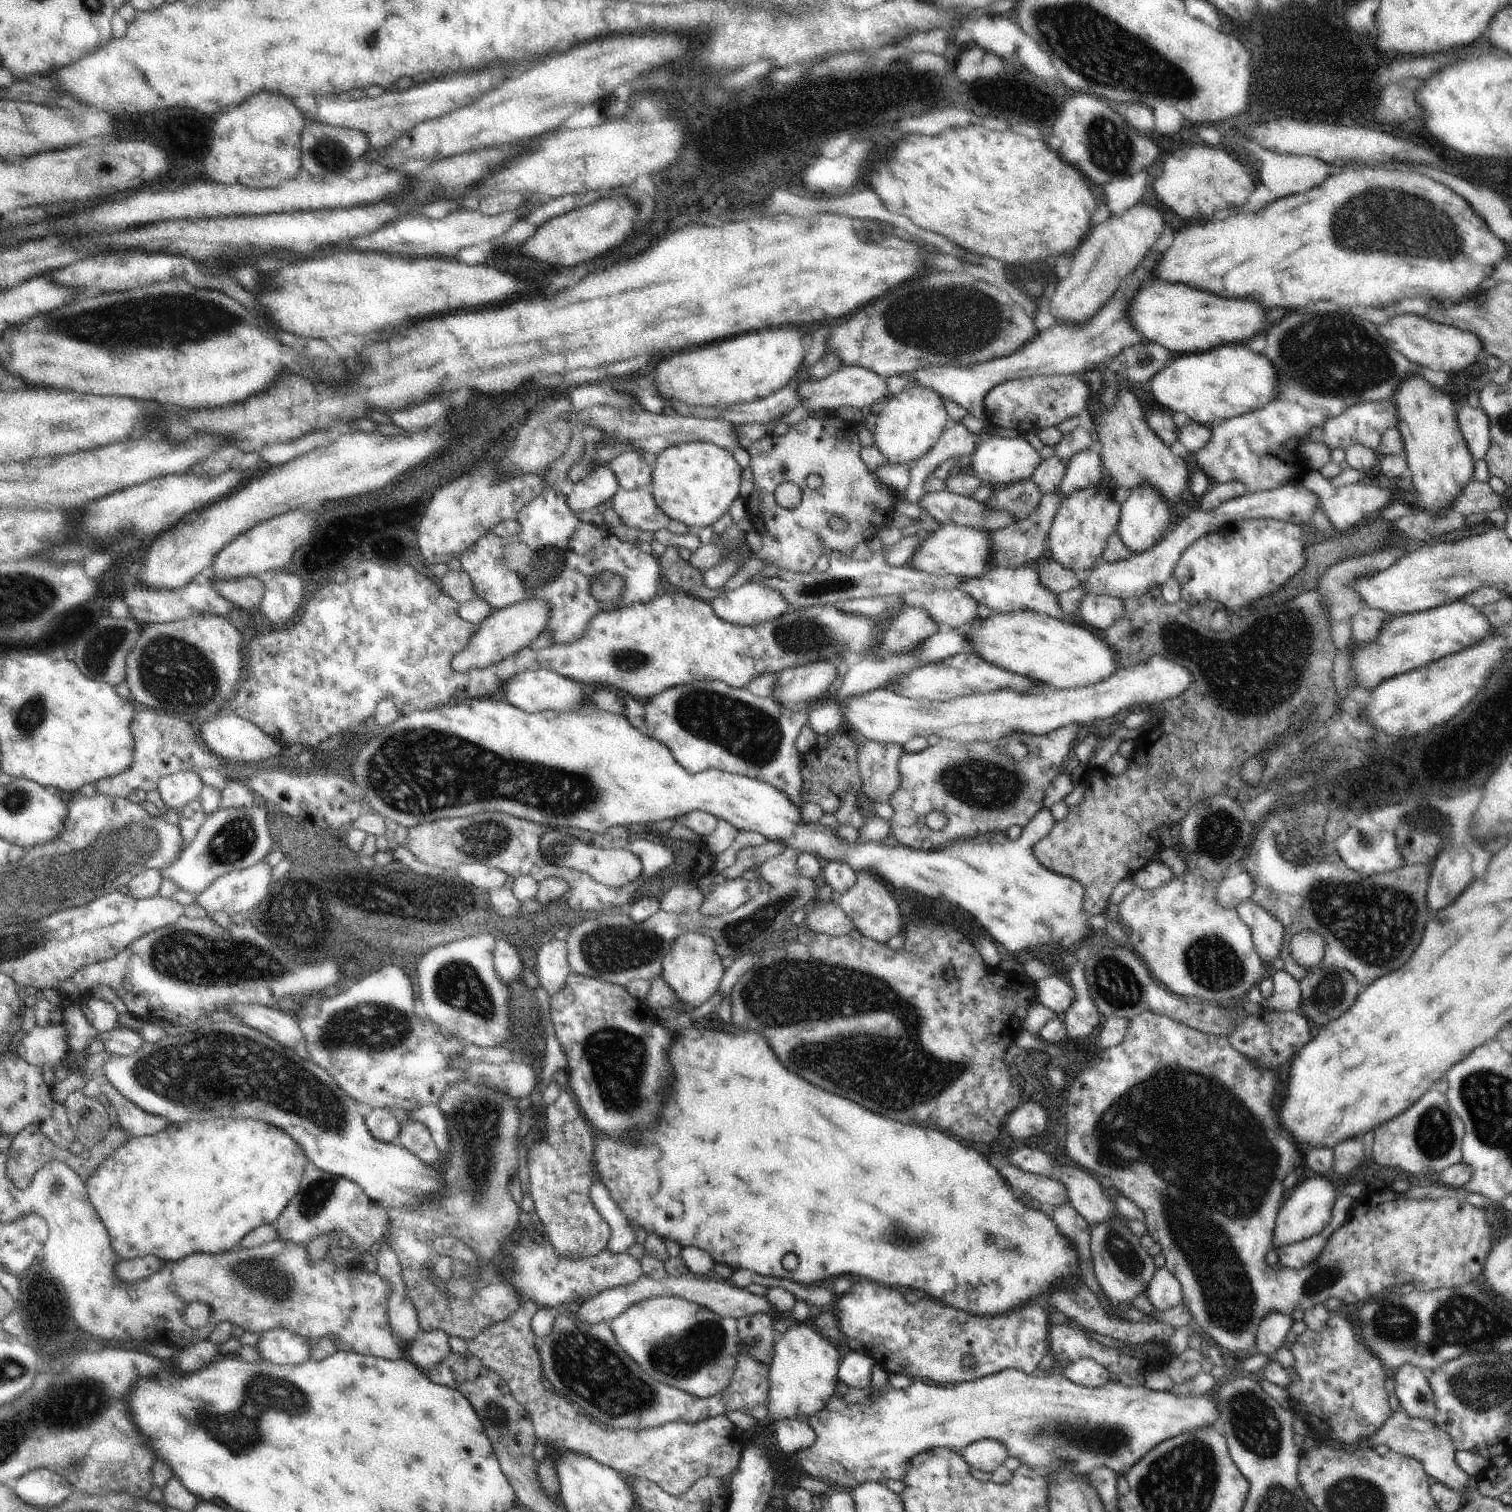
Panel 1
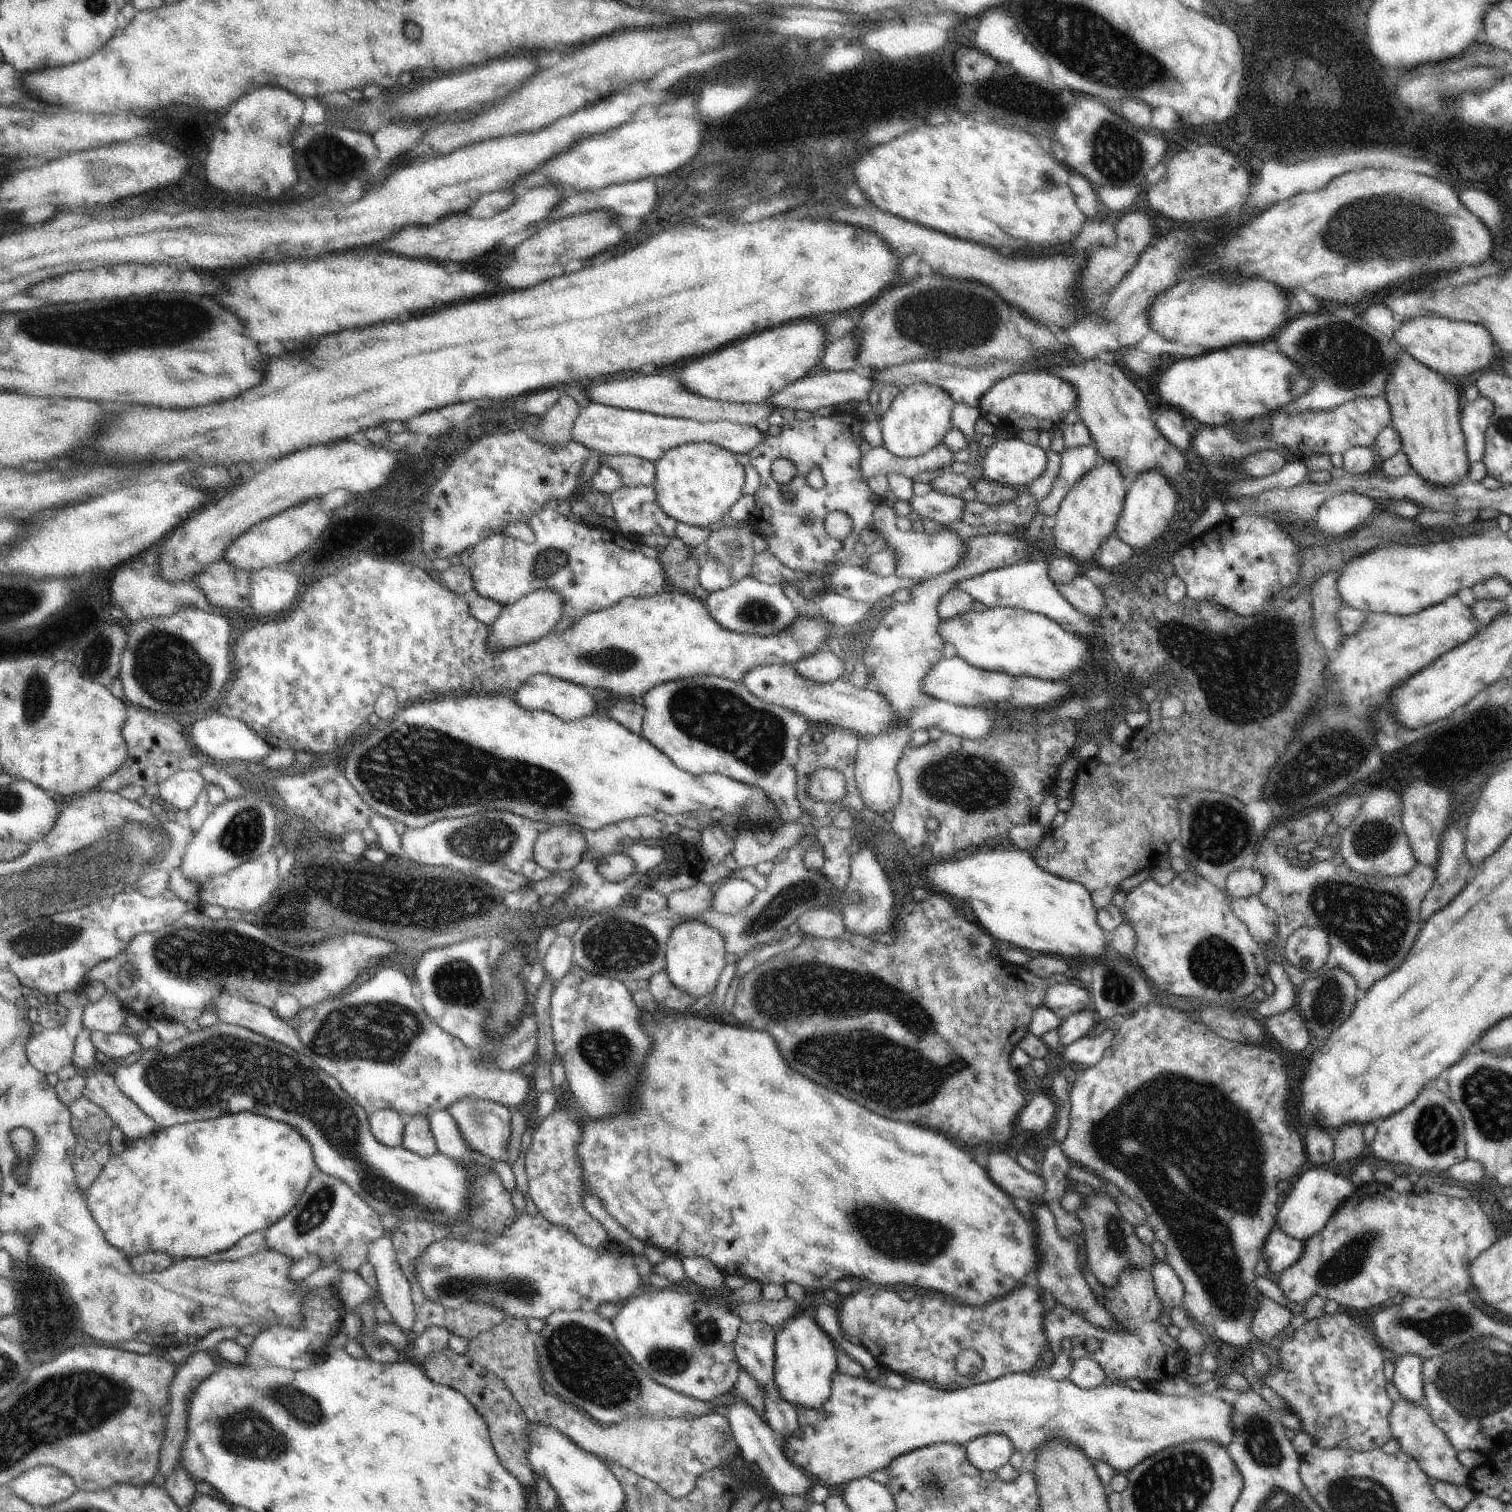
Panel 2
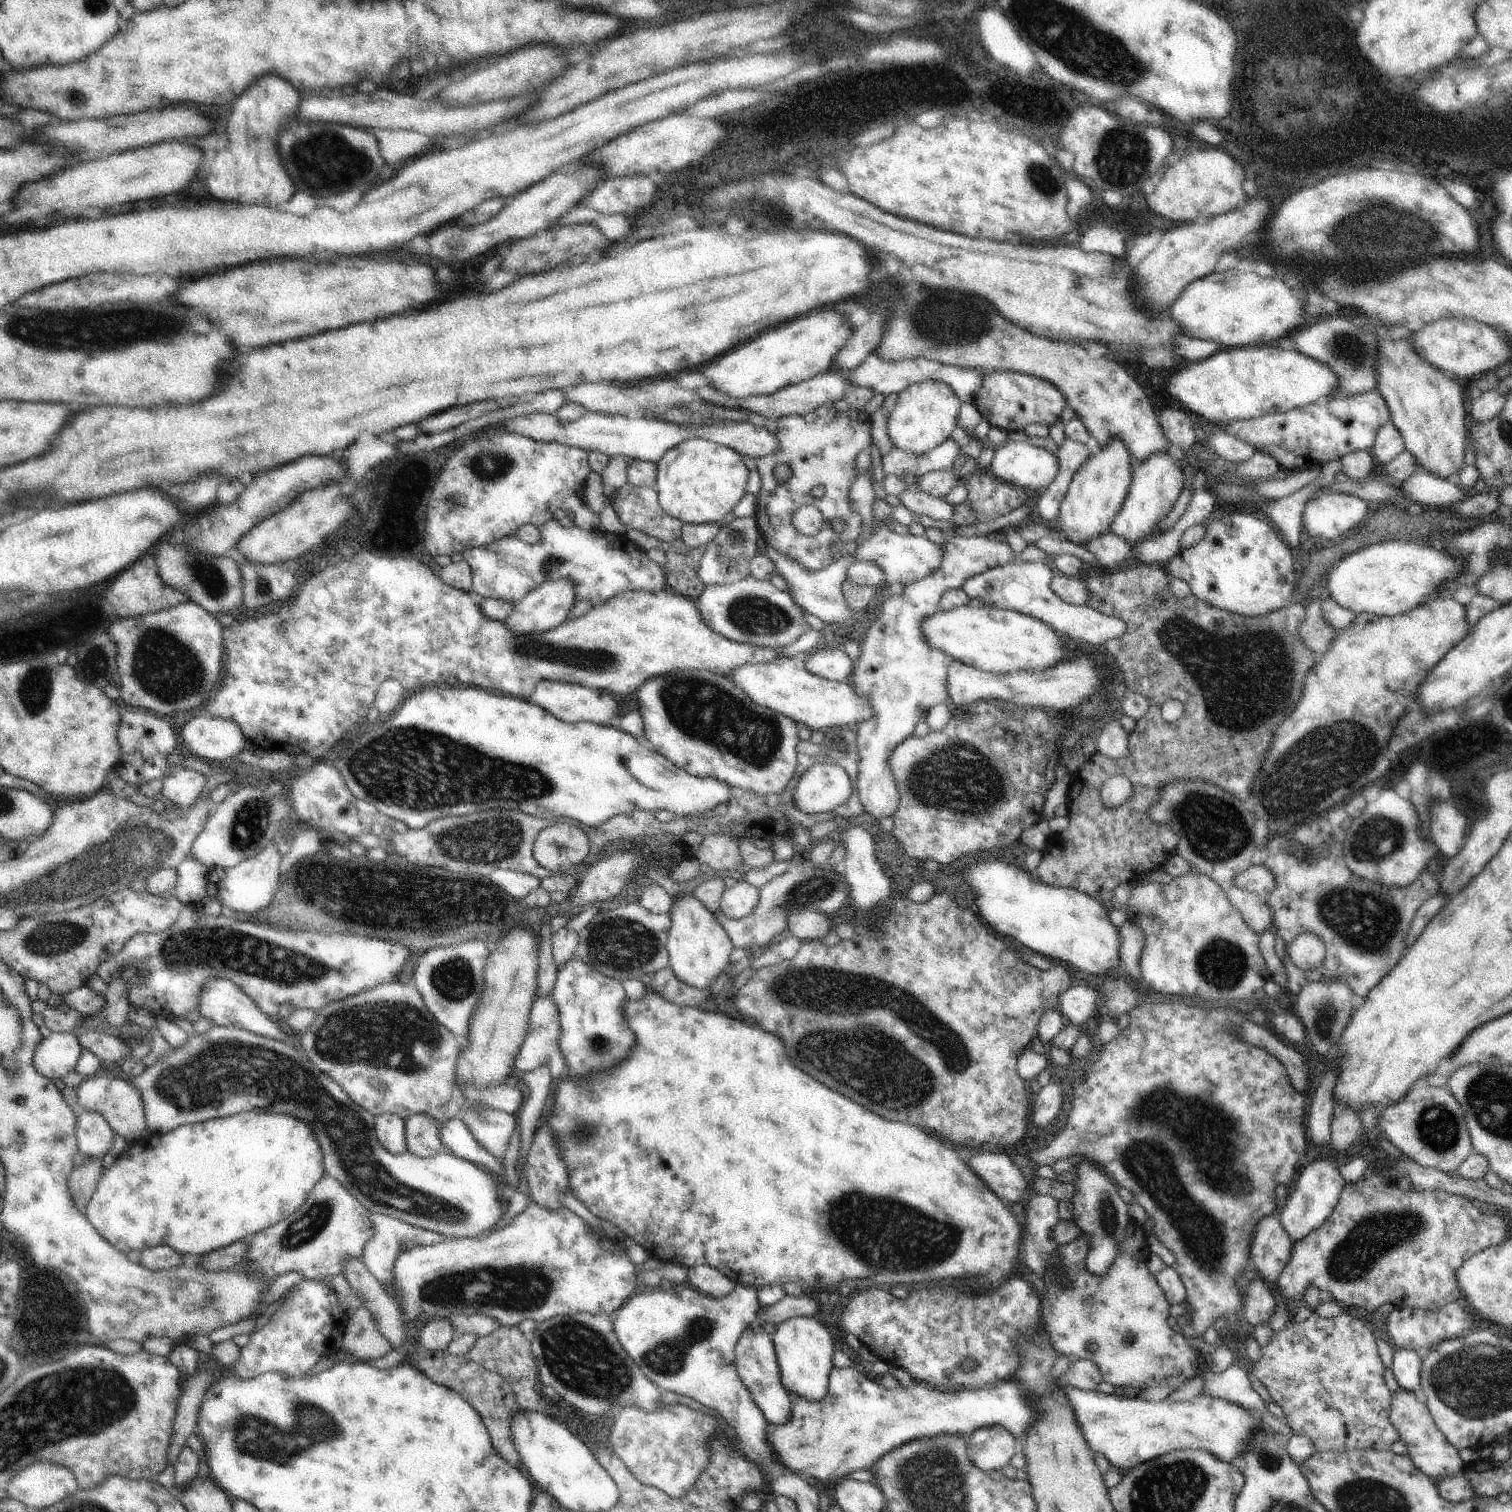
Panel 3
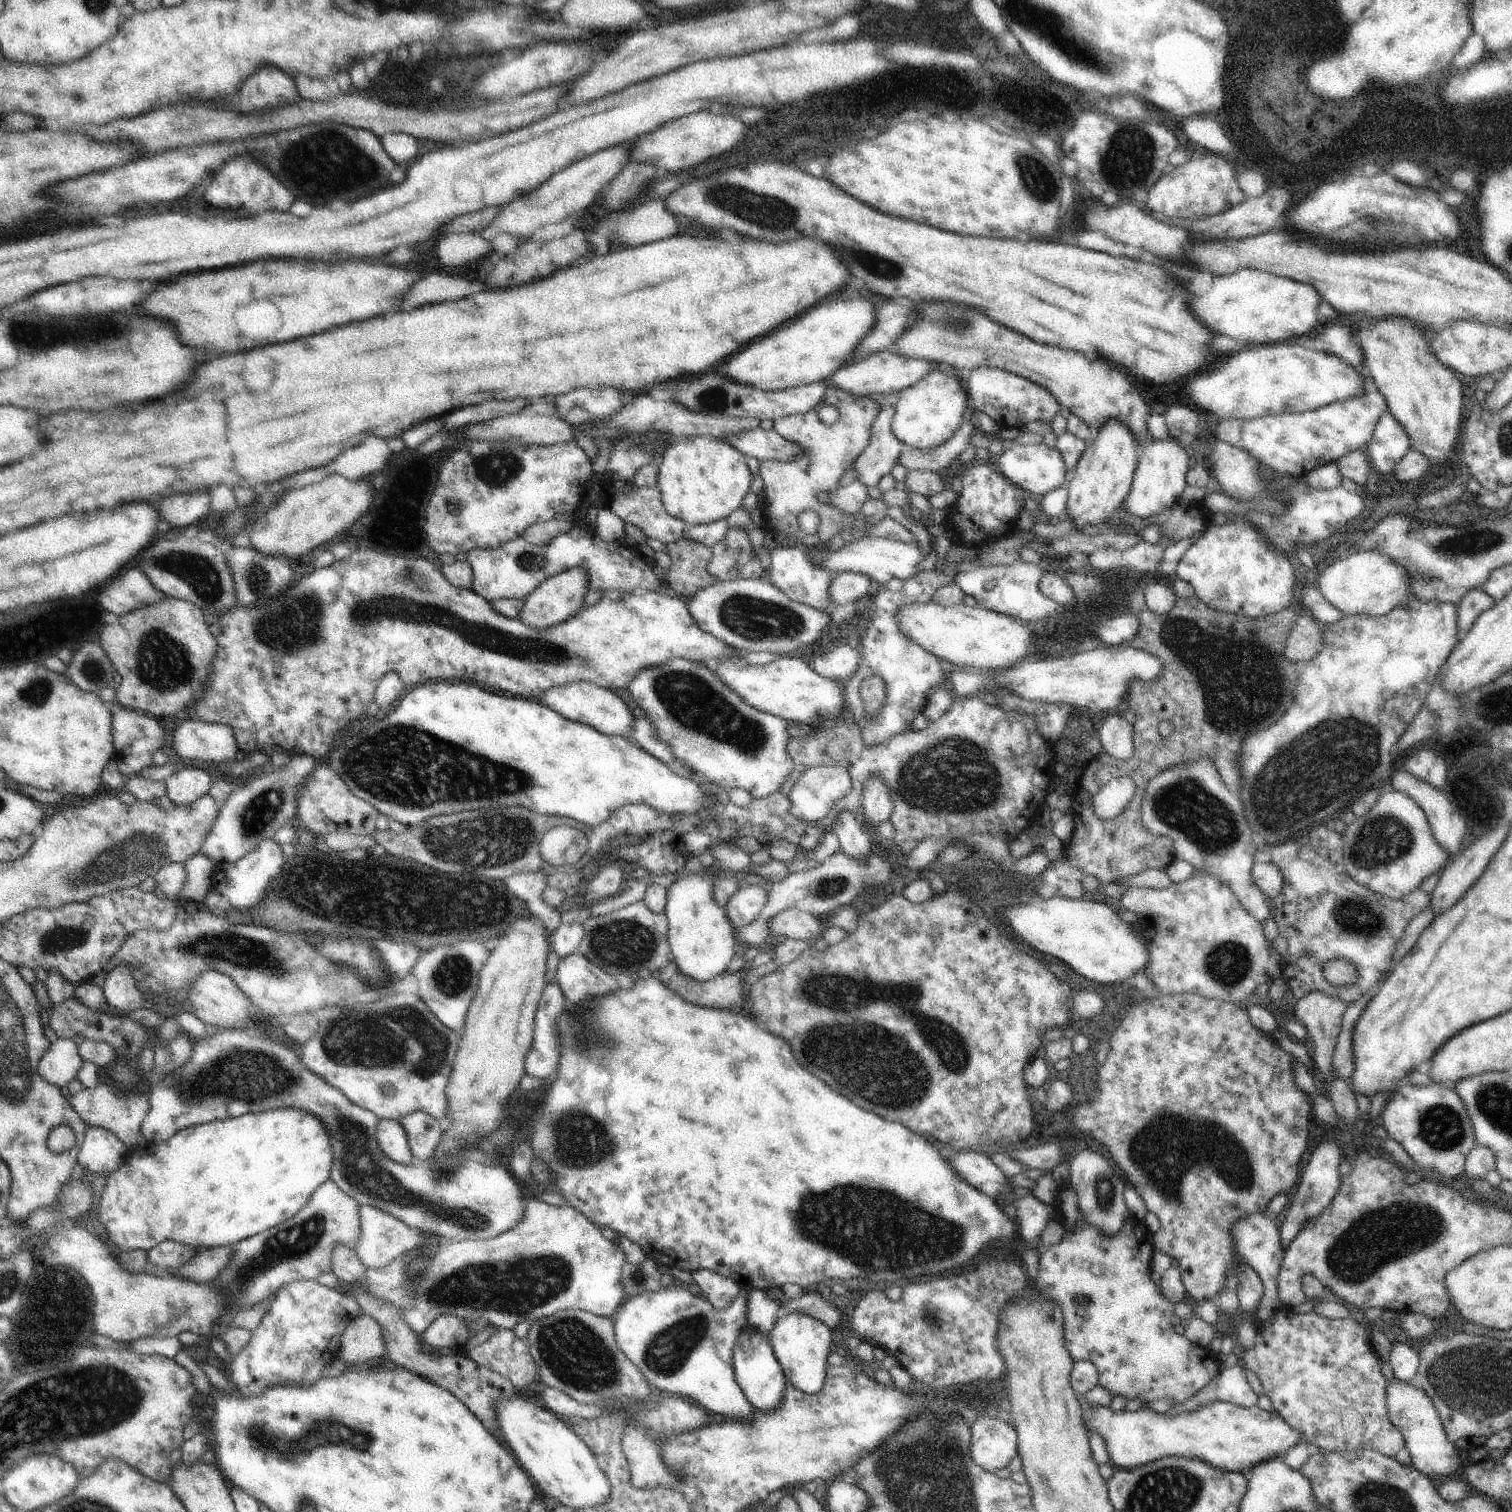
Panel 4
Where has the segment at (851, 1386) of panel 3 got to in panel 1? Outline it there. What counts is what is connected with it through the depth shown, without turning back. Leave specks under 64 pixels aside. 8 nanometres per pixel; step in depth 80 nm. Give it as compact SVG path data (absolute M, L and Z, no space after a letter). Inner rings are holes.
M1004 1369L1002 1372L988 1375L987 1377L976 1379L975 1381L960 1383L959 1385L955 1385L954 1388L930 1386L930 1384L924 1384L921 1380L913 1380L911 1385L905 1389L887 1387L880 1391L878 1391L874 1386L864 1388L851 1387L848 1383L838 1379L834 1394L828 1401L828 1404L816 1414L806 1415L799 1418L801 1421L808 1423L810 1428L815 1430L816 1438L812 1443L812 1446L804 1448L804 1450L797 1450L795 1453L796 1460L798 1460L798 1464L800 1465L800 1470L804 1470L806 1474L810 1474L814 1479L822 1479L830 1483L836 1483L837 1485L848 1486L848 1488L852 1489L856 1485L862 1484L866 1481L885 1484L884 1480L886 1480L886 1478L901 1480L905 1475L906 1469L909 1467L909 1462L912 1458L916 1457L917 1454L942 1447L961 1453L969 1444L980 1439L998 1439L1007 1446L1009 1456L1014 1456L1014 1458L1018 1458L1021 1464L1034 1466L1036 1469L1038 1466L1046 1466L1046 1468L1050 1468L1050 1472L1055 1471L1056 1469L1059 1469L1059 1460L1064 1459L1067 1462L1067 1465L1072 1465L1073 1469L1077 1473L1082 1473L1086 1476L1092 1474L1092 1471L1099 1466L1111 1468L1114 1472L1117 1472L1118 1476L1125 1476L1129 1473L1132 1466L1134 1466L1141 1458L1144 1458L1144 1456L1146 1456L1146 1454L1148 1454L1152 1449L1155 1449L1160 1443L1170 1440L1179 1434L1188 1433L1189 1431L1209 1429L1212 1426L1218 1428L1219 1416L1220 1409L1216 1402L1216 1398L1209 1397L1206 1394L1176 1396L1170 1390L1155 1391L1142 1385L1139 1387L1124 1386L1124 1384L1119 1383L1117 1379L1110 1380L1110 1382L1101 1387L1085 1387L1068 1380L1061 1372L1056 1371L1044 1374L1028 1374L1020 1369Z

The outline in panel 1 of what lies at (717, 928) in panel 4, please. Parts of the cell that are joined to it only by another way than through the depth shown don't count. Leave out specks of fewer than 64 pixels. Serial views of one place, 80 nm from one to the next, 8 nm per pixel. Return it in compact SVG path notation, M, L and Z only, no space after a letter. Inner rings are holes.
M684 931L674 939L671 949L663 958L661 975L679 996L679 1002L684 1004L685 1008L698 1007L719 990L726 969L722 966L721 959L717 951L717 942L711 936L700 931Z

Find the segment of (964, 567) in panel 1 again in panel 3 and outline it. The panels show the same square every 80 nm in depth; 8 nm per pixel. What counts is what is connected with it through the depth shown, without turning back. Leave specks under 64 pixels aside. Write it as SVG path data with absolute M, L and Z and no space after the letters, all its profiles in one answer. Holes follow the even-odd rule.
M875 499L873 502L873 514L880 520L878 532L867 539L864 539L856 550L847 551L848 558L852 558L852 563L873 562L884 574L888 584L901 582L907 585L920 580L923 576L931 573L939 567L943 557L944 544L939 546L932 543L928 537L911 535L899 535L889 529L892 518L890 505L882 499ZM888 516L888 528L884 524L884 519Z

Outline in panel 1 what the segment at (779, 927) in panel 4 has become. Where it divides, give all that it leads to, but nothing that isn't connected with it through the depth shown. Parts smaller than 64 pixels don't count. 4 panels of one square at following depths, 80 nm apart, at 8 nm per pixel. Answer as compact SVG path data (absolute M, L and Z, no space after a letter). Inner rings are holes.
M834 900L818 903L807 911L804 928L806 932L822 933L831 937L850 935L855 927L850 918Z

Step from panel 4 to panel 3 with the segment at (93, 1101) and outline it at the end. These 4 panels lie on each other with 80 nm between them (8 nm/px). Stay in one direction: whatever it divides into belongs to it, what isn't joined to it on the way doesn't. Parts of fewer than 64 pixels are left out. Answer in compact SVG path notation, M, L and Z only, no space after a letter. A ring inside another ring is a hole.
M102 1072L86 1079L77 1089L76 1109L101 1114L105 1121L126 1140L128 1147L148 1139L144 1103L141 1092L130 1082L102 1076Z

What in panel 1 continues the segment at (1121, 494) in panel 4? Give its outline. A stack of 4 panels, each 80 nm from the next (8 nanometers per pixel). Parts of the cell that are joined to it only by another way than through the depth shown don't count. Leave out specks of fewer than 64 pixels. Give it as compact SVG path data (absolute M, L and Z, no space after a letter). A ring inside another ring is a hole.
M1109 482L1100 484L1096 489L1080 489L1071 492L1054 513L1054 518L1047 536L1048 549L1052 552L1053 560L1083 576L1100 562L1101 554L1106 548L1108 539L1117 530L1117 524L1121 515L1121 502L1115 497L1112 489L1108 489Z

